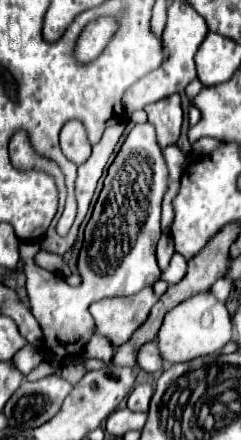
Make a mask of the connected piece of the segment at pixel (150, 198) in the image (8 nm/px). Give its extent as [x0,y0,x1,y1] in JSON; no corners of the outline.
[20,124,168,366]

